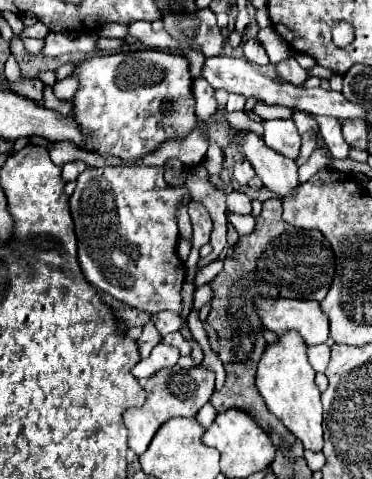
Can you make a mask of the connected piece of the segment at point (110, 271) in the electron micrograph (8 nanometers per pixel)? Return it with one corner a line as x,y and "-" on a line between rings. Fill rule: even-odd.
88,167
84,173
80,173
80,177
76,179
76,189
70,197
70,213
72,213
72,219
74,219
74,225
76,225
76,237
78,237
78,259
80,259
80,267
86,275
86,279
100,291
104,293
110,293
114,299
118,301
124,301
140,311
148,311
148,313
160,313
164,309
168,311
174,311
174,313
180,313
180,289
182,289
182,283
184,283
184,275
186,275
186,267
184,263
180,261
180,257
176,255
176,245
178,245
178,227
176,227
176,207
180,201
190,201
190,195
188,195
188,189
182,187
182,189
174,189
170,187
164,177
162,177
164,169
162,167

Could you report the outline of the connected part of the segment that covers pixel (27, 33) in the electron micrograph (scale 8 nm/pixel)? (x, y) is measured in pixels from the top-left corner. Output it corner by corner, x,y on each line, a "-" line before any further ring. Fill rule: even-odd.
34,23
34,25
30,25
30,27
24,27
22,29
22,33
18,35
20,39
24,39
24,37
38,37
38,39
42,39
42,37
46,37
50,31
48,31
48,27
44,25
44,23

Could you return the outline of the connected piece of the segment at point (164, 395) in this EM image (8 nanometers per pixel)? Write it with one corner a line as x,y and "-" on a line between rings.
166,367
164,371
158,371
146,381
146,403
136,409
126,409
124,411
124,425
128,427
128,447
136,453
142,455
154,433
172,417
194,417
202,405
208,403
212,391
214,391
214,373
204,369
204,367
194,367
194,369
182,369
182,367

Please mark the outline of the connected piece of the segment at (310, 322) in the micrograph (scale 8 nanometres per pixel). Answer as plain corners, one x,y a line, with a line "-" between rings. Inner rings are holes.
256,297
256,315
260,315
260,321
266,329
274,331
274,333
284,333
284,331
298,331
306,345
320,345
326,343
328,339
328,319
326,315
320,311
320,303
318,301
304,301
304,299
264,299
264,297

